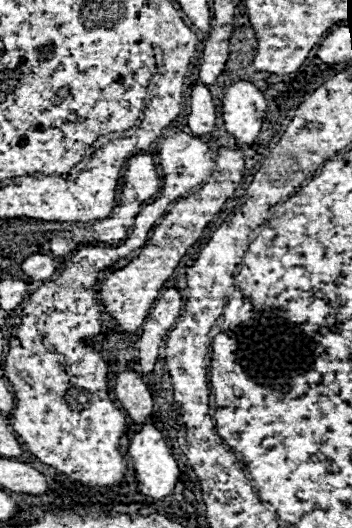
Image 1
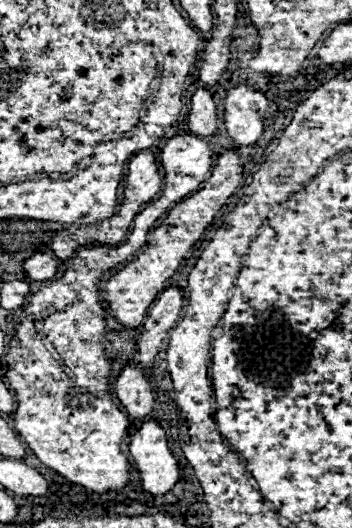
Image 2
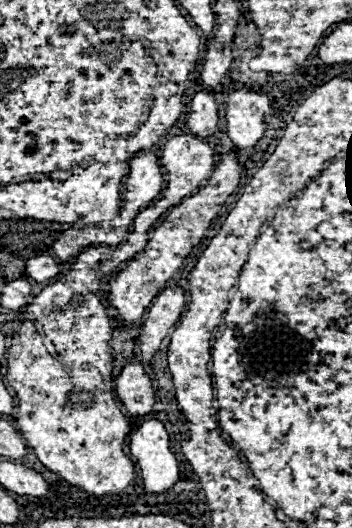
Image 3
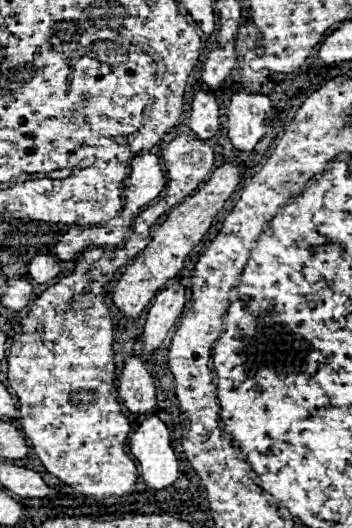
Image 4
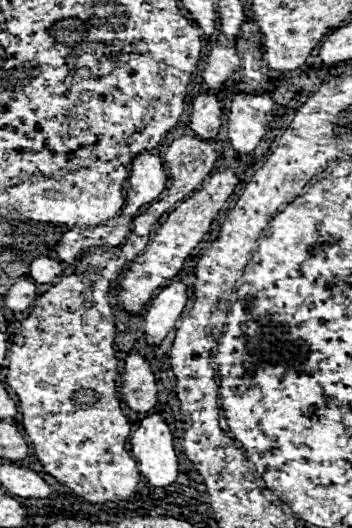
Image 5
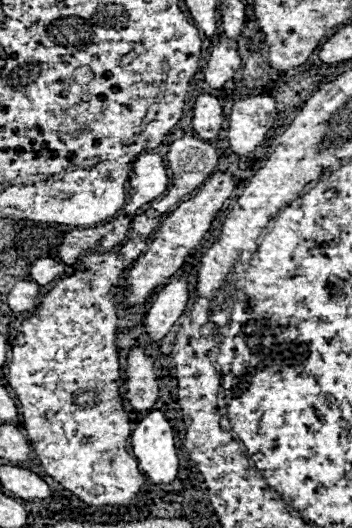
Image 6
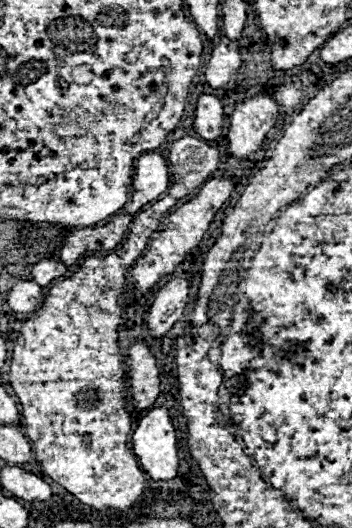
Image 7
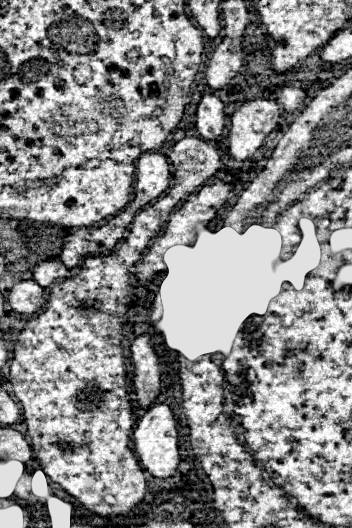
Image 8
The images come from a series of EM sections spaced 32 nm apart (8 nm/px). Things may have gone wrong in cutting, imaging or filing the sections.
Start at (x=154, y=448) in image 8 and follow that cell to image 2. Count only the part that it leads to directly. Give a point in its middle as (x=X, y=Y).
(x=159, y=471)

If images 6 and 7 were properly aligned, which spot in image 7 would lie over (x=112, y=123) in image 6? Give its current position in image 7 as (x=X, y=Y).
(x=112, y=123)

